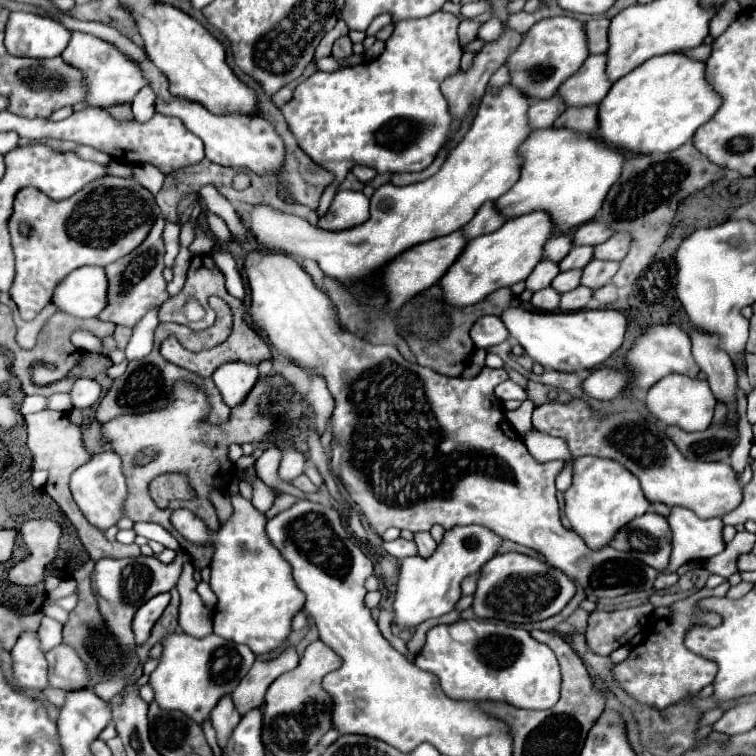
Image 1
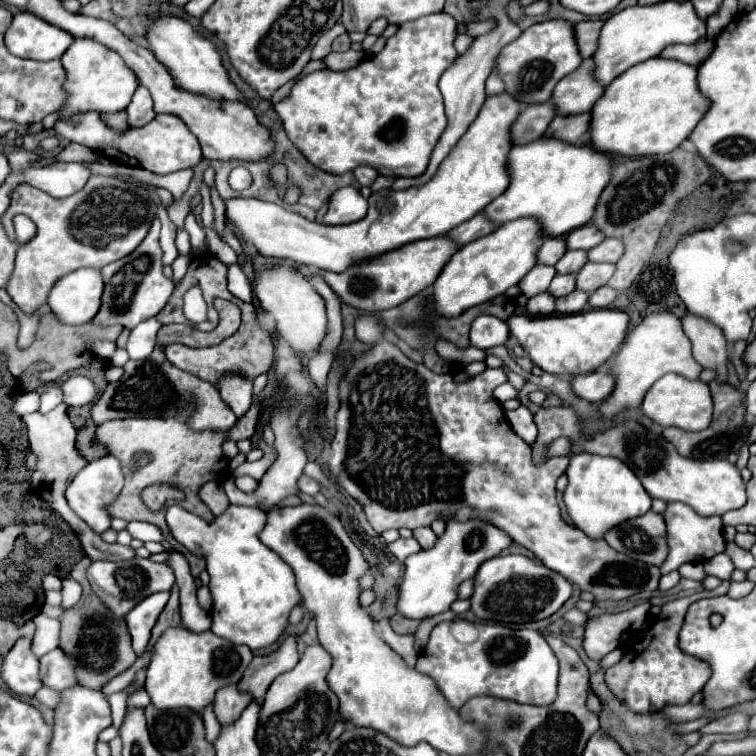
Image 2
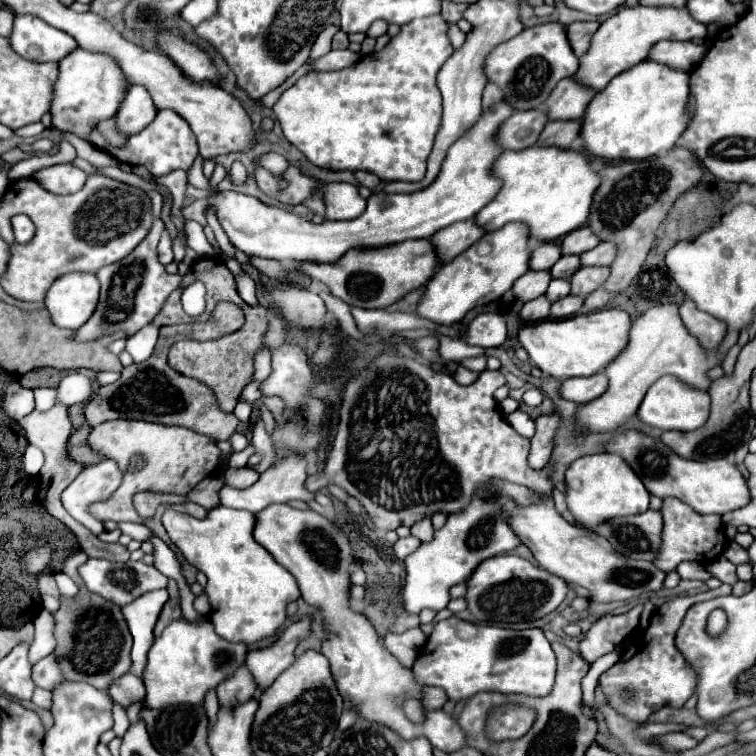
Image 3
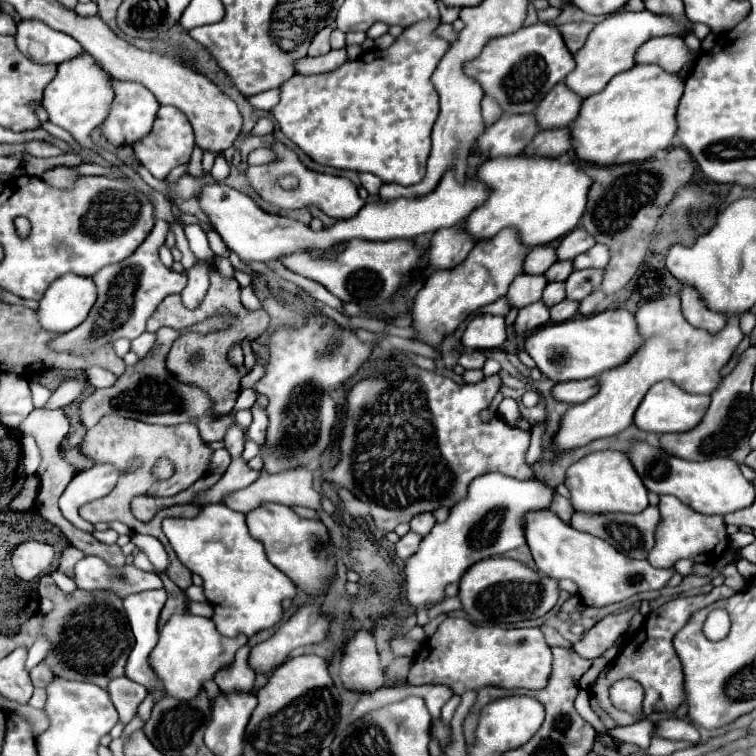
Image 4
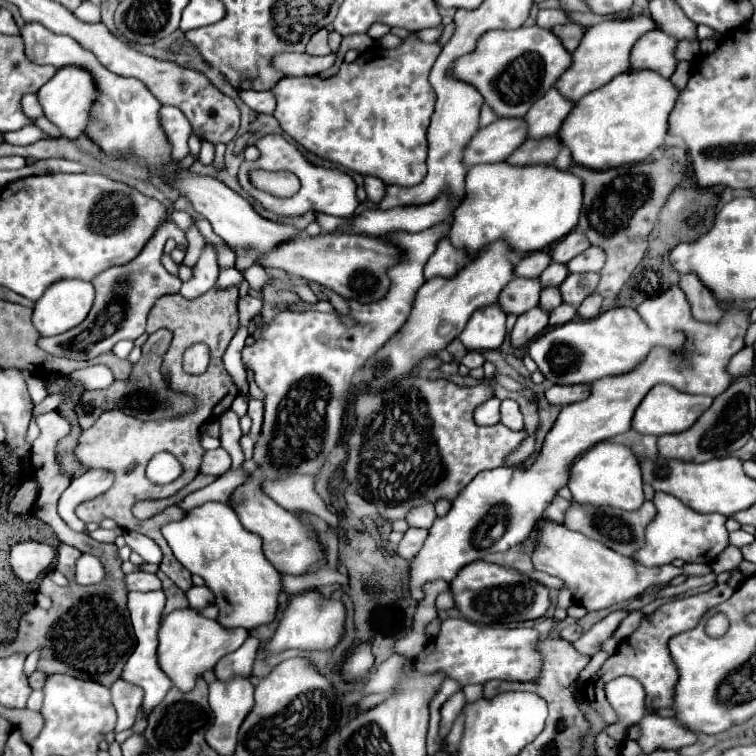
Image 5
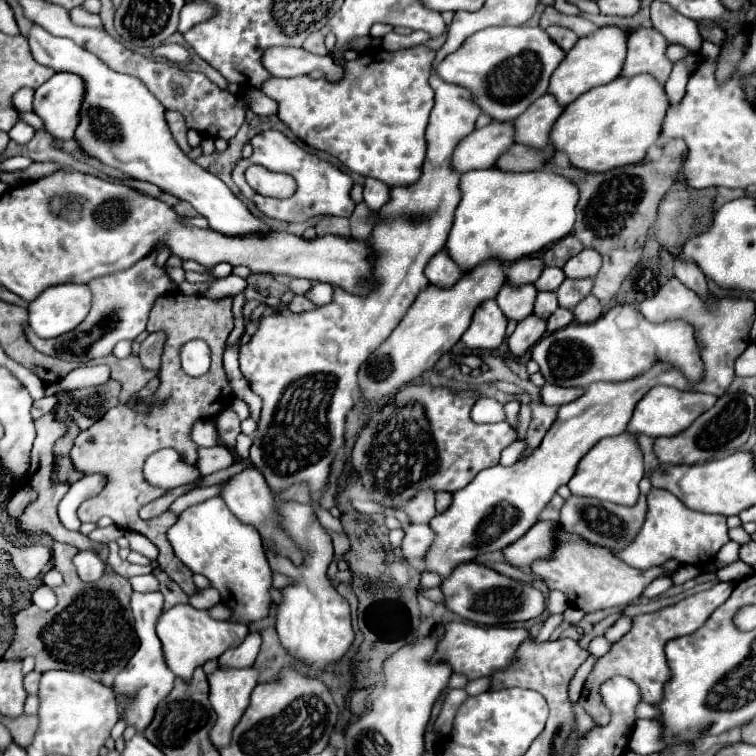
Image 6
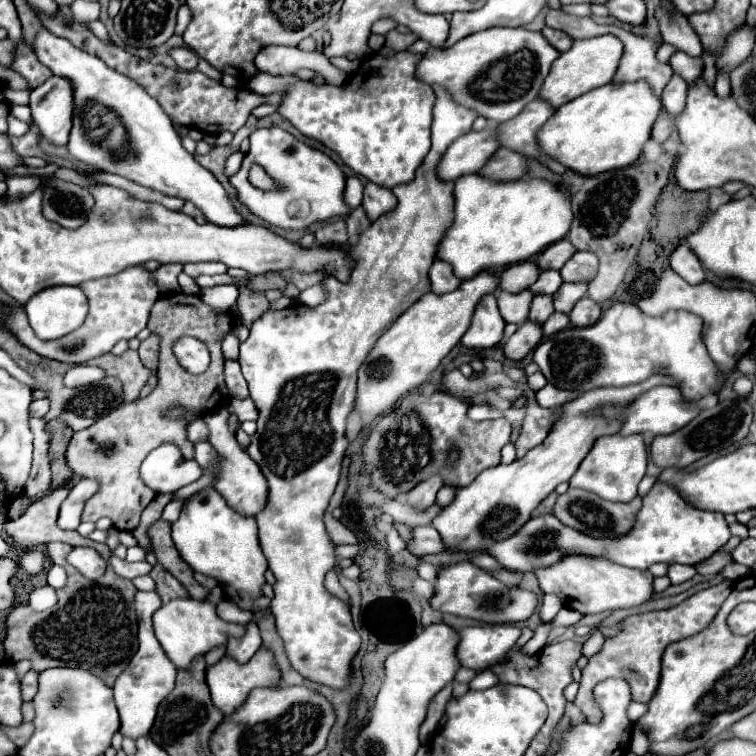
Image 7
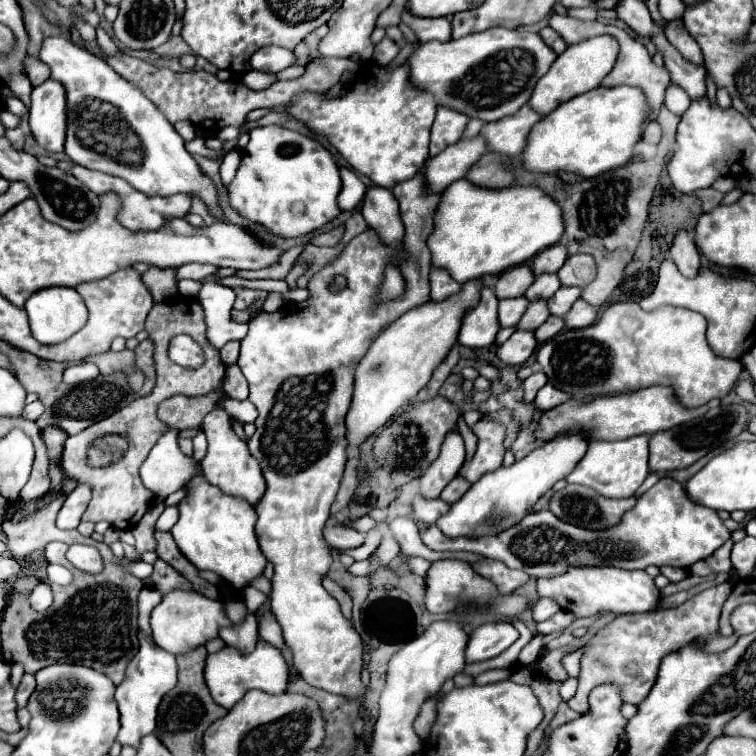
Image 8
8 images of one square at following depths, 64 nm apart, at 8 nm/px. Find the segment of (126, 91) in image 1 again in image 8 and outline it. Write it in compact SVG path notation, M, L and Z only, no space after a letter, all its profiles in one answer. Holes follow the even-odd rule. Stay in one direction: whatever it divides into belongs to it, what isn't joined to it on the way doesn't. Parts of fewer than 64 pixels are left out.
M48 80L32 90L30 128L40 146L62 152L66 140L66 90L58 80Z

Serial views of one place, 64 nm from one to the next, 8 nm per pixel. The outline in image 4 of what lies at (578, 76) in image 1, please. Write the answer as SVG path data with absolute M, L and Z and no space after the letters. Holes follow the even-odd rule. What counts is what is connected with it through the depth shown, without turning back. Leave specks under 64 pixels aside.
M564 82L556 84L552 92L540 102L540 108L536 110L536 120L542 128L564 128L570 122L576 120L582 106L582 96L572 92Z

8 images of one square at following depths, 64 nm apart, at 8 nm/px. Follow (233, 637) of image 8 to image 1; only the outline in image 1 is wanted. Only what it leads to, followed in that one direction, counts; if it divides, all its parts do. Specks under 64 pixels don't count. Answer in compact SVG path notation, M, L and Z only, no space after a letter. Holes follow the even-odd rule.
M224 696L224 700L220 700L220 704L212 710L212 726L216 730L216 740L218 740L218 746L224 750L234 728L238 726L240 722L240 714L236 712L234 704L232 704L232 698L230 696Z

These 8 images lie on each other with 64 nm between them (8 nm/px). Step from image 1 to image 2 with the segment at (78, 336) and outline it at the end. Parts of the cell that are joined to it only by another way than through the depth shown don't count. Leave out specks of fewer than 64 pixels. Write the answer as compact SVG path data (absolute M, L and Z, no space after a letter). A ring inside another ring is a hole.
M92 340L90 342L90 348L92 352L98 356L98 358L110 358L116 350L116 342L104 342L104 340Z

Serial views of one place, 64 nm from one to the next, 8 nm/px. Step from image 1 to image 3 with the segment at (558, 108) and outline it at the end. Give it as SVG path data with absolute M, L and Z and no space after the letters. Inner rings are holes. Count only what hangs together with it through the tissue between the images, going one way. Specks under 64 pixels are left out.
M544 110L514 112L514 116L510 116L500 126L496 134L496 142L504 150L524 150L536 144L546 122L548 122L548 116Z

